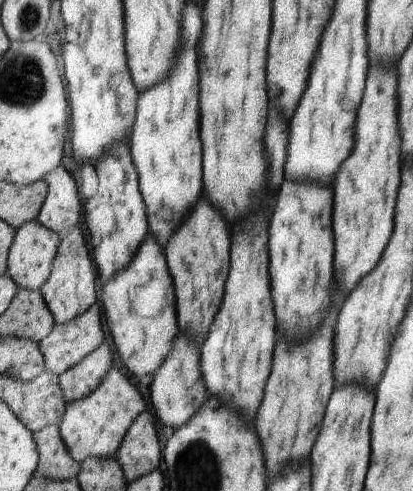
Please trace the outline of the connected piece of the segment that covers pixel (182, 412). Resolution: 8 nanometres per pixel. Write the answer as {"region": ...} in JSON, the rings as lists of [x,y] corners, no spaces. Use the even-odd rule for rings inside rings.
{"region":[[[180,330],[171,355],[164,361],[163,367],[154,375],[148,387],[157,417],[172,431],[180,428],[180,425],[186,425],[198,413],[204,401],[208,401],[206,383],[202,381],[201,347],[202,344],[194,342]]]}

